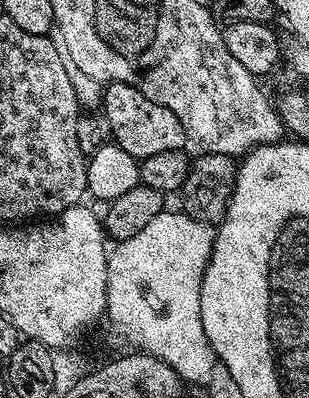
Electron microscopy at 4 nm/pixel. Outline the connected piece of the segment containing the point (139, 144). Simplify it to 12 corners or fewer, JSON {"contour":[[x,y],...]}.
{"contour":[[127,83],[105,84],[110,138],[139,161],[181,151],[186,126]]}

